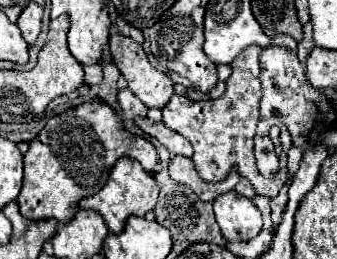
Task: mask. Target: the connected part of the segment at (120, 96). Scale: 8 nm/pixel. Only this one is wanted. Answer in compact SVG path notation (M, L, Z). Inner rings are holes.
M119 88L117 92L117 102L123 108L123 116L125 118L137 118L137 116L147 116L147 106L129 90L129 88Z

